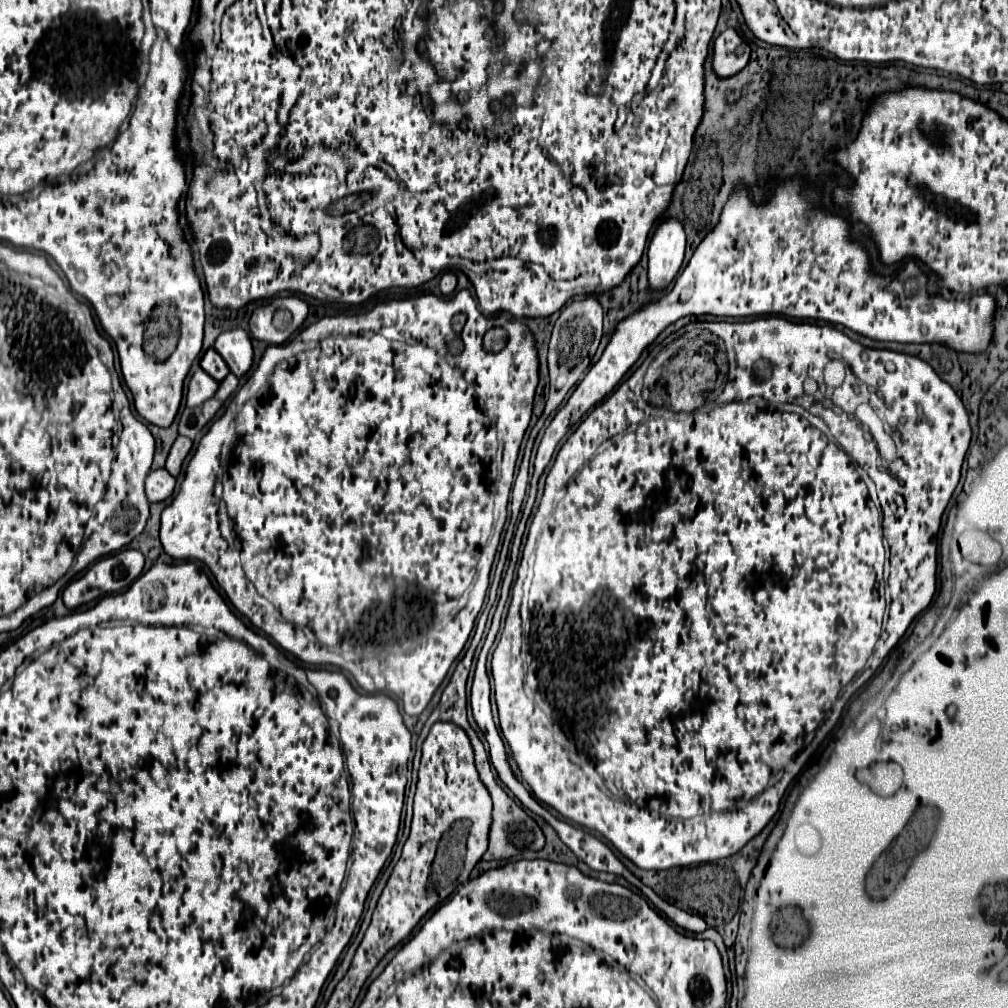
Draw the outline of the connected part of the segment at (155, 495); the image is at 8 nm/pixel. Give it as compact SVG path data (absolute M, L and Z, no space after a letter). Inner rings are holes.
M158 468L158 470L152 470L146 478L146 496L150 502L162 502L166 498L172 496L174 492L174 476L168 474L168 470L164 468Z

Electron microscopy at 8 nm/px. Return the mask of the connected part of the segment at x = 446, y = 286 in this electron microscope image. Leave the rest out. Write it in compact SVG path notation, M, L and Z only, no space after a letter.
M446 272L442 278L440 278L440 290L442 294L452 294L456 288L456 274L454 272Z

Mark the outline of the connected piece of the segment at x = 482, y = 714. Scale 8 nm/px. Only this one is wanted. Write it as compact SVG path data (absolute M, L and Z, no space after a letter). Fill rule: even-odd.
M798 177L790 184L778 186L776 194L768 202L756 204L744 182L738 182L722 208L720 222L708 232L702 242L696 246L686 268L676 276L674 286L660 300L652 300L614 328L614 334L604 348L600 360L588 370L584 380L572 392L568 402L558 410L554 420L544 432L540 442L535 462L534 472L530 479L528 498L522 510L521 519L511 545L509 564L505 571L500 599L487 637L479 654L472 682L472 714L480 730L484 732L490 758L494 768L498 770L500 780L512 790L512 794L520 800L521 805L534 814L542 816L560 836L560 840L592 870L612 872L616 876L624 876L630 884L640 888L652 902L658 906L672 922L680 928L700 934L708 928L706 920L698 914L688 914L674 904L662 900L652 888L644 886L618 858L616 854L590 832L576 828L564 820L552 816L514 776L508 764L506 746L496 730L491 710L491 685L486 672L487 656L500 629L502 615L509 599L514 582L515 569L519 559L520 547L526 530L527 521L532 513L538 490L538 481L544 468L548 466L558 442L570 430L570 420L580 420L594 404L598 404L606 394L614 390L614 386L624 378L624 374L636 364L640 354L658 338L658 334L684 316L722 316L736 318L736 314L778 314L788 318L814 318L830 324L842 324L844 328L868 336L880 342L900 342L900 344L946 344L956 352L988 352L994 340L994 316L996 316L996 298L988 292L976 294L964 299L942 298L930 296L927 292L927 277L914 260L909 260L898 281L888 282L884 276L876 276L872 272L869 257L865 249L850 238L850 222L844 216L832 214L820 206L822 188L810 185L803 188L803 178ZM812 200L812 202L810 202ZM819 245L823 248L820 256L814 256L813 248ZM862 260L862 264L858 264ZM910 276L916 276L918 292L908 300L904 292L904 282Z

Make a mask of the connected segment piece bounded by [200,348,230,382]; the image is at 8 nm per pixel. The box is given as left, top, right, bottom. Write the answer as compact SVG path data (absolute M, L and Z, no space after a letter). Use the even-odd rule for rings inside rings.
M210 348L210 350L204 352L204 356L200 358L200 366L202 366L216 382L222 382L222 380L226 378L226 374L230 372L228 366L226 366L226 362L220 358L220 354L218 354L214 348Z

